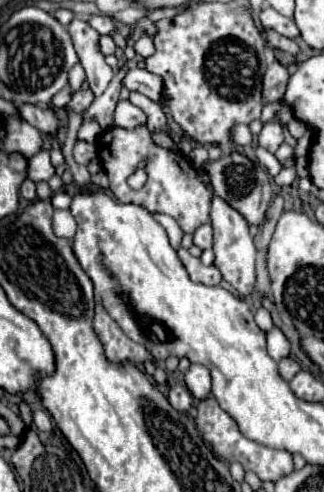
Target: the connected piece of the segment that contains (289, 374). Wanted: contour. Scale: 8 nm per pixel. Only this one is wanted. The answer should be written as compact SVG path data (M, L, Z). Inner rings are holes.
M284 357L284 359L280 361L280 375L282 375L286 381L290 381L298 371L300 371L300 365L298 365L294 359Z

